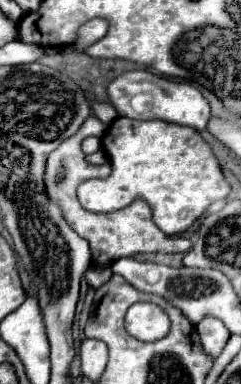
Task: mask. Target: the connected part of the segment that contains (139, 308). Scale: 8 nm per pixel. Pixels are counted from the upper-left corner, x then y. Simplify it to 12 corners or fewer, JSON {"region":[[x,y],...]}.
{"region":[[153,303],[133,304],[126,331],[145,342],[165,337],[168,315]]}

